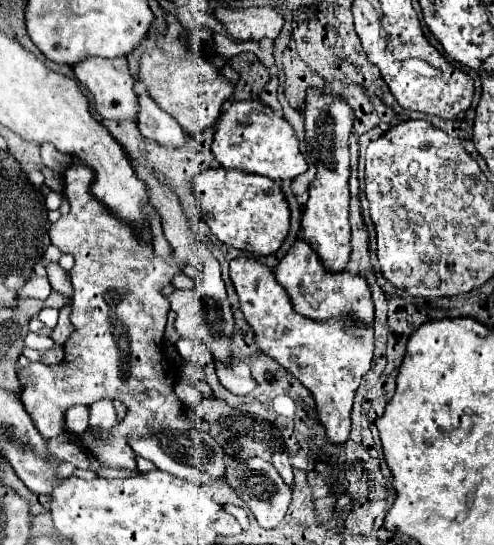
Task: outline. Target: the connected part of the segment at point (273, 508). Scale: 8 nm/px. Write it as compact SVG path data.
M250 458L246 462L232 460L226 464L224 482L230 484L246 504L250 504L252 512L256 514L254 518L262 524L262 528L274 528L284 520L292 498L292 488L282 480L278 470L270 462L262 458Z

